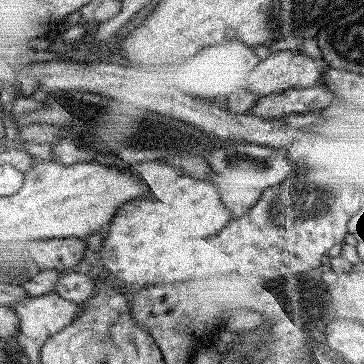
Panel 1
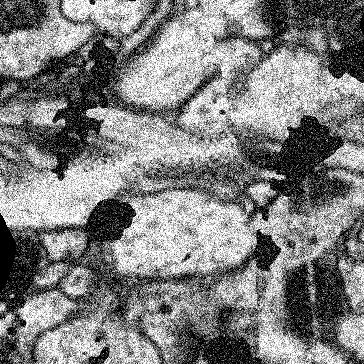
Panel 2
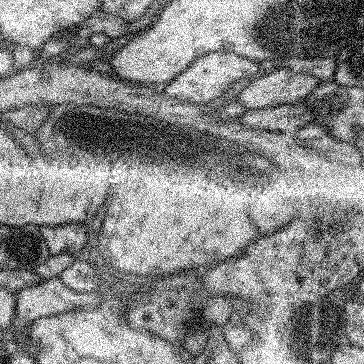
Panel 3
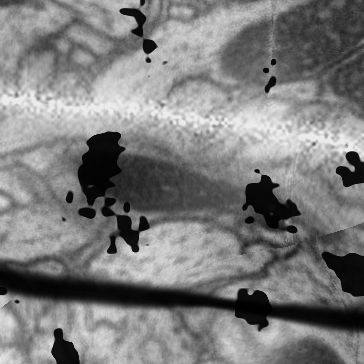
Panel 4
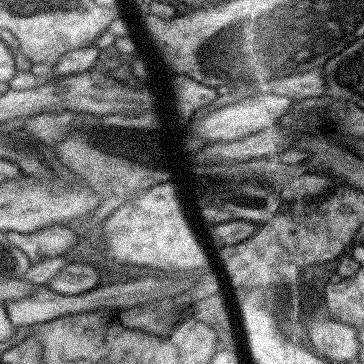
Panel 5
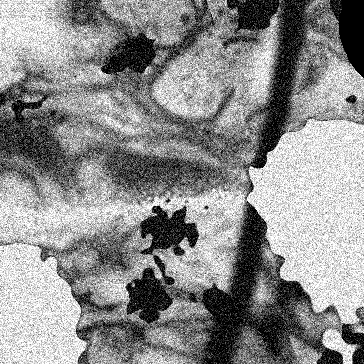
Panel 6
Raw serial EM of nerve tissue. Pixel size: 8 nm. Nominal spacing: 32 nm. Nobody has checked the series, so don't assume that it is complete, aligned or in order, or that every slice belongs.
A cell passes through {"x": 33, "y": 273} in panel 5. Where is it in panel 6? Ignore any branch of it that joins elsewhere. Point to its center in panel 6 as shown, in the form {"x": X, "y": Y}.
{"x": 82, "y": 286}

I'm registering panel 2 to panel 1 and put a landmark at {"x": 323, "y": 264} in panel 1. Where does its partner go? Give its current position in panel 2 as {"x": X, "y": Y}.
{"x": 339, "y": 248}

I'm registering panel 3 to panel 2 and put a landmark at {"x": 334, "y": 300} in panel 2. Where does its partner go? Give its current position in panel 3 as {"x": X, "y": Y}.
{"x": 334, "y": 336}

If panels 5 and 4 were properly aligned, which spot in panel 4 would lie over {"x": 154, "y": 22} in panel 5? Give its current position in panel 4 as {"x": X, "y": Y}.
{"x": 174, "y": 26}

